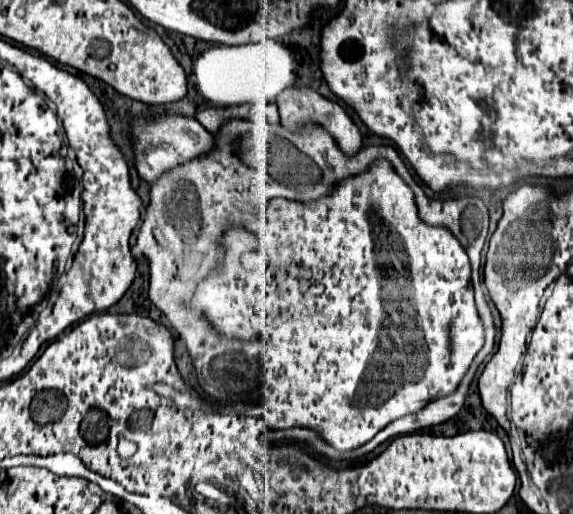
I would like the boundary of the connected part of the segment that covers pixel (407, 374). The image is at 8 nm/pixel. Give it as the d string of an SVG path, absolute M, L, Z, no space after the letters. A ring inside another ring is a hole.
M386 158L374 160L362 174L338 180L334 186L330 186L328 194L324 194L318 200L312 200L312 202L292 202L284 198L270 200L262 216L266 216L269 233L266 230L264 236L260 238L254 232L248 232L240 226L232 226L224 232L222 236L224 262L220 262L220 266L214 268L204 278L204 282L196 288L196 292L188 300L188 308L198 312L218 332L218 336L226 340L240 340L240 342L262 340L262 333L267 332L267 324L270 324L270 332L268 332L270 338L266 342L264 364L262 364L264 376L262 376L262 388L260 388L262 390L260 408L262 408L262 418L266 420L268 428L286 430L286 428L302 426L308 430L316 430L316 434L320 434L324 442L328 442L340 452L346 452L346 450L360 448L362 444L366 444L392 420L406 414L420 412L422 406L428 406L430 402L452 394L460 386L474 356L484 346L484 326L474 304L474 290L470 282L470 260L468 260L466 250L458 242L458 238L454 238L454 234L448 228L432 226L432 224L426 224L422 218L418 218L418 208L414 204L414 194L410 186L396 174L396 170L392 170ZM404 262L408 262L408 290L412 290L410 298L408 294L404 294Z

